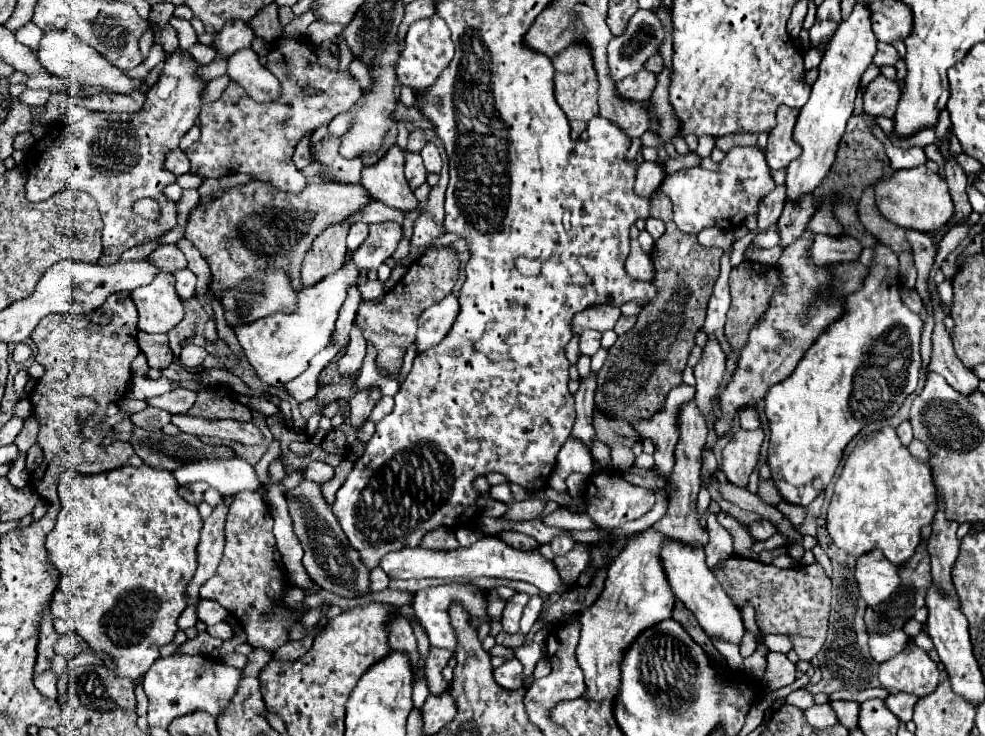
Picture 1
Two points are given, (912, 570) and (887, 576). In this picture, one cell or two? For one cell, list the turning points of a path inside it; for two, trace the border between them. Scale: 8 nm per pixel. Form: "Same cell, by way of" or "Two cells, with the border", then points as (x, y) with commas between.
Two cells, with the border (867, 605), (875, 606), (881, 604), (899, 588), (901, 578), (898, 566)

